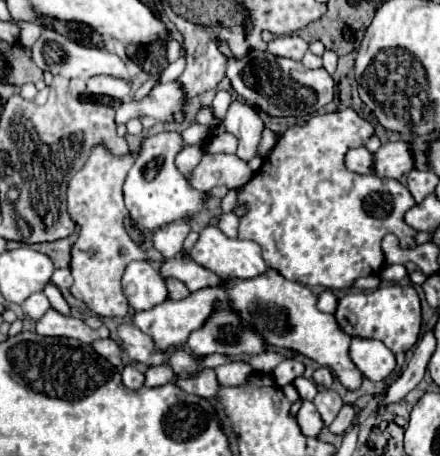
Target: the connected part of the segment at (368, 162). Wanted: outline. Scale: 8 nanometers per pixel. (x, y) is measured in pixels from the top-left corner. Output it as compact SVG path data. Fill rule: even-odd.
M355 147L347 151L345 167L353 173L373 173L373 155L365 147Z

